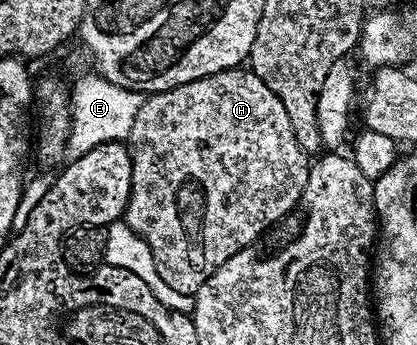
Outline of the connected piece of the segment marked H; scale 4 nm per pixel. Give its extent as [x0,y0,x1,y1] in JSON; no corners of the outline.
[134,67,311,270]

